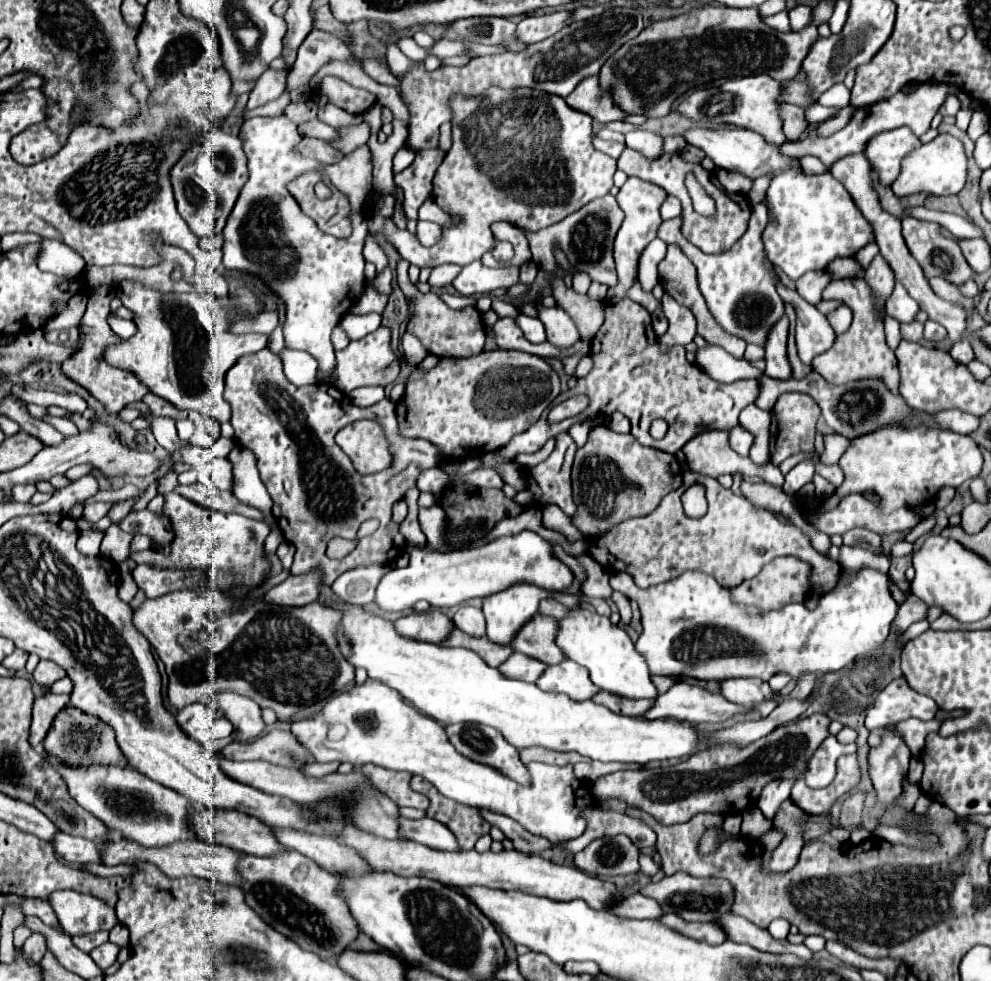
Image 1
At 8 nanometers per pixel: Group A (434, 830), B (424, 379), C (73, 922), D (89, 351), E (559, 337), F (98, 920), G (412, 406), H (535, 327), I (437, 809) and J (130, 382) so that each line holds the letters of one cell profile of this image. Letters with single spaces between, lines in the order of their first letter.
A
B G
C F
D J
E
H
I

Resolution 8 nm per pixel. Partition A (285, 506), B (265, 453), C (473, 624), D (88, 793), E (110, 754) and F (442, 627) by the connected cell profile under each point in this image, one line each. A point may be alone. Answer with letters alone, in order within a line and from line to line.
A B
C
D
E
F

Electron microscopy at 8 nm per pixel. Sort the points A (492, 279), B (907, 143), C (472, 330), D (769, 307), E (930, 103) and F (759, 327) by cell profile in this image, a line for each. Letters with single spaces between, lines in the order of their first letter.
A
B
C
D F
E

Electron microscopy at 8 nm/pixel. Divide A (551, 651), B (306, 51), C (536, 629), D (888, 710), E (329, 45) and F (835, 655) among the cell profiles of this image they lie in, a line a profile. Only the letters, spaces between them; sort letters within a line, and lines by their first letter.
A C
B E
D
F

